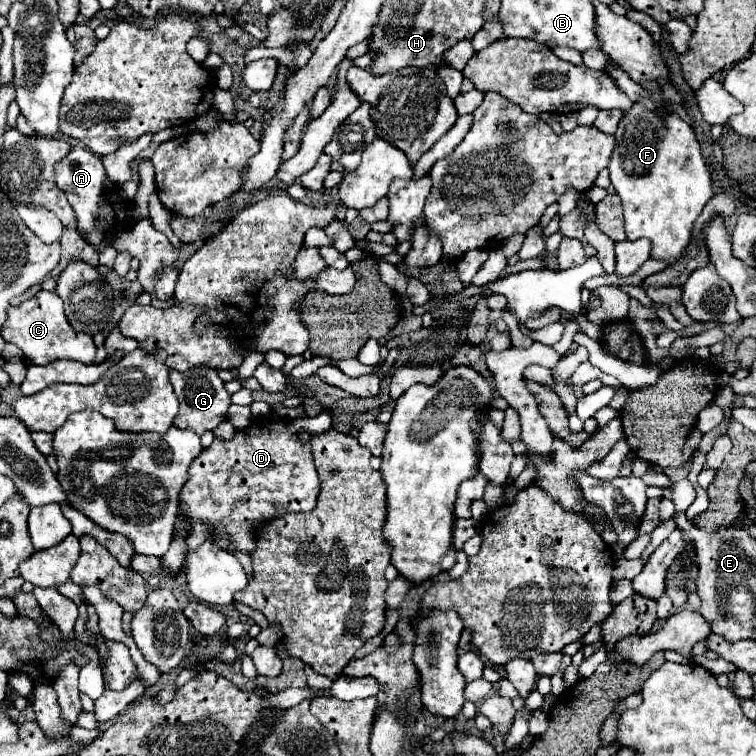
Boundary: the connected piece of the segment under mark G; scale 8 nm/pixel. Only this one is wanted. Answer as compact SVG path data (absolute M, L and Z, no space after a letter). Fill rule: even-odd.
M197 366L189 372L177 372L171 370L171 384L175 388L175 396L179 398L179 412L175 416L173 426L185 430L193 430L195 434L203 434L207 430L213 430L219 422L223 422L227 418L227 410L231 406L231 396L227 394L223 380L217 376L217 372L213 368L207 366Z

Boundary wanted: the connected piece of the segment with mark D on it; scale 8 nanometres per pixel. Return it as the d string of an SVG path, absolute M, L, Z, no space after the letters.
M325 410L313 418L301 418L301 420L255 418L249 428L235 432L231 440L215 438L215 442L207 450L203 450L191 464L189 480L179 496L181 508L189 514L193 528L191 536L187 538L189 550L195 550L205 538L209 538L221 548L235 548L245 554L251 554L251 550L255 550L255 530L263 522L287 512L313 510L319 494L319 476L313 466L311 448L297 438L297 432L307 430L309 434L321 434L327 428L331 428L331 414Z

